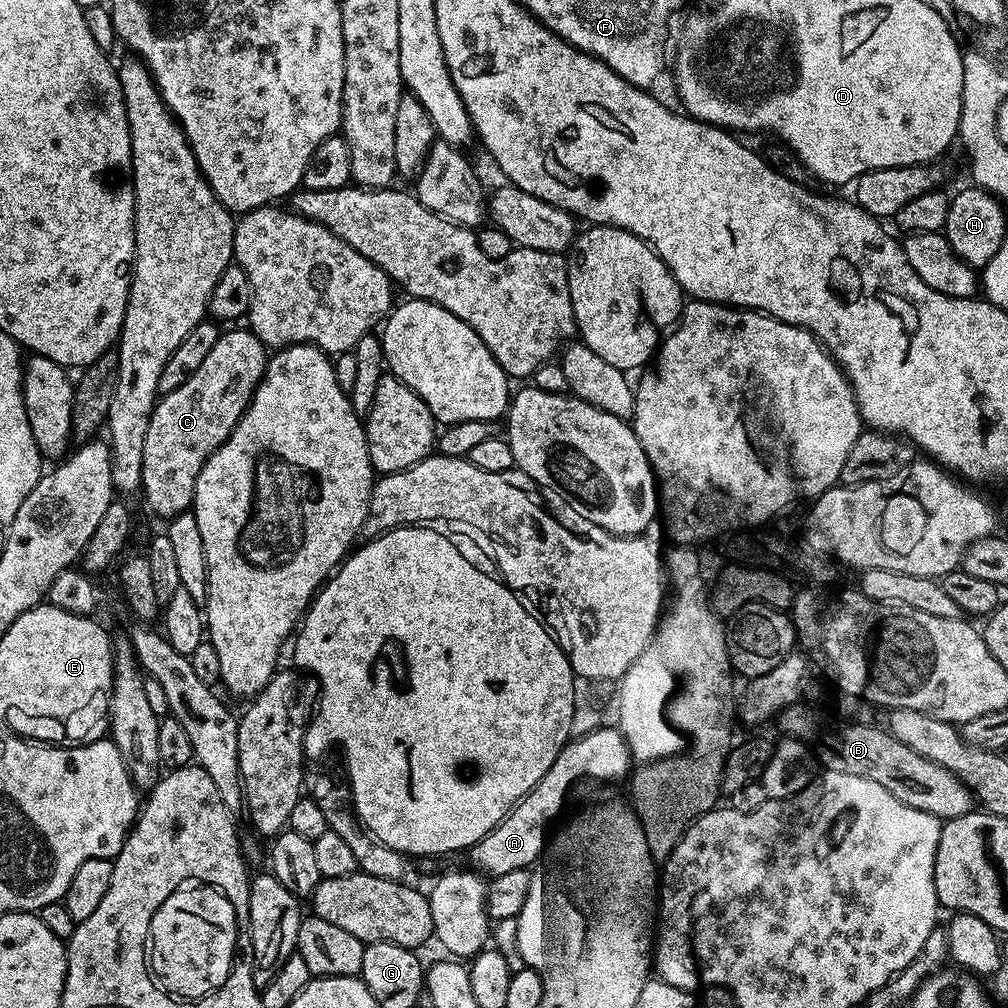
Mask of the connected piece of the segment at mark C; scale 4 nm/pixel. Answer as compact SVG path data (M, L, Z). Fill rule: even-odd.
M247 327L233 328L233 332L221 331L210 354L202 358L202 366L178 390L163 393L152 412L146 446L142 446L142 496L163 518L191 509L194 486L206 458L230 438L264 377L269 349Z

